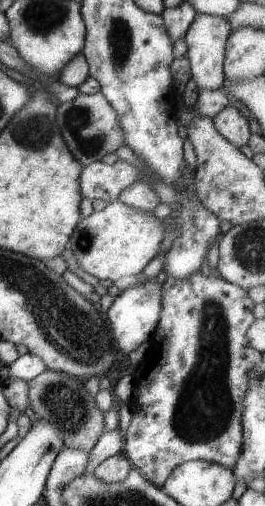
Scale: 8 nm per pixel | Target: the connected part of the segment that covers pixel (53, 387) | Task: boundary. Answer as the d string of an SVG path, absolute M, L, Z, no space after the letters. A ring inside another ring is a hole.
M43 370L27 381L29 405L43 423L51 423L61 431L63 446L90 451L103 431L103 413L97 408L93 393L89 393L76 377L63 372Z

